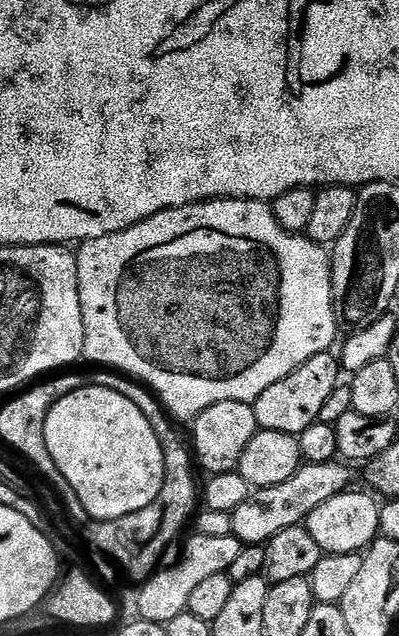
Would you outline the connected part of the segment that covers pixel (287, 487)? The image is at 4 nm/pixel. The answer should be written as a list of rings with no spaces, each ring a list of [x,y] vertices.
[[[337,460],[327,464],[302,464],[291,480],[283,480],[283,484],[271,488],[254,489],[249,498],[231,513],[233,535],[244,545],[265,546],[275,535],[283,532],[283,528],[304,524],[319,504],[327,504],[331,496],[339,496],[350,489],[348,469],[348,465]]]

